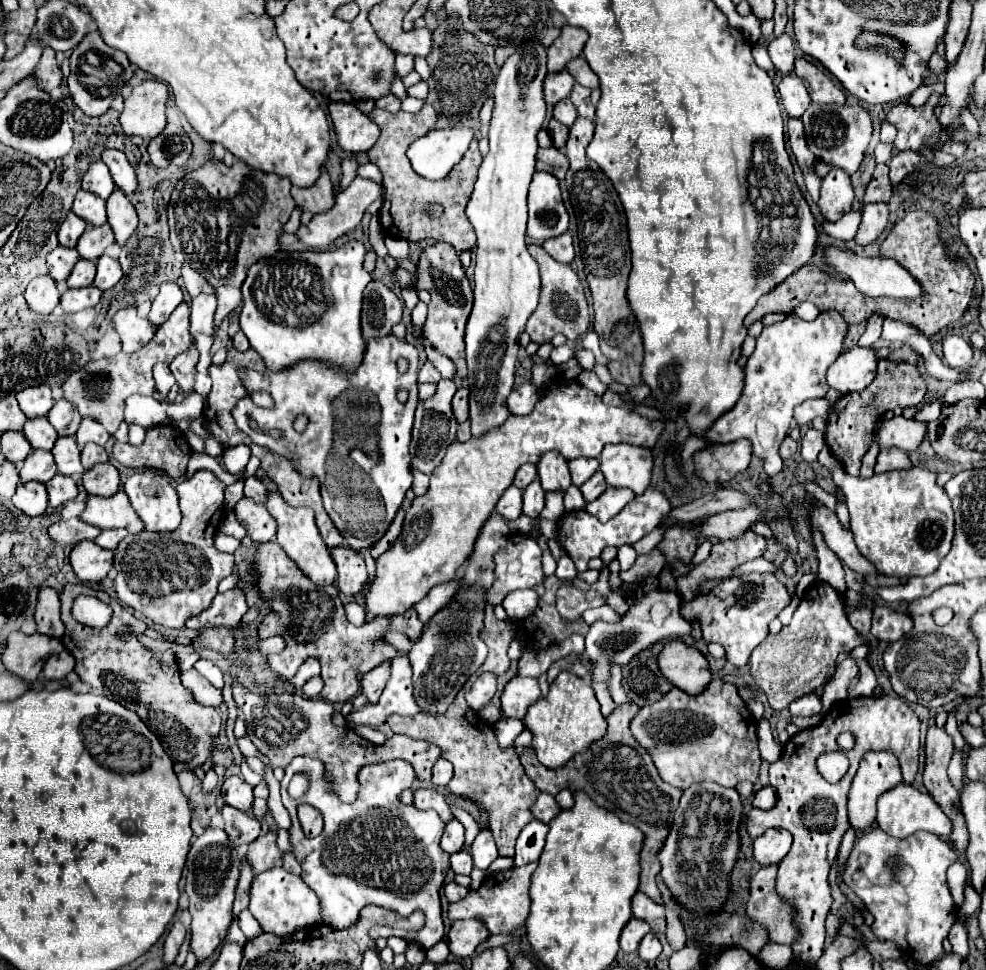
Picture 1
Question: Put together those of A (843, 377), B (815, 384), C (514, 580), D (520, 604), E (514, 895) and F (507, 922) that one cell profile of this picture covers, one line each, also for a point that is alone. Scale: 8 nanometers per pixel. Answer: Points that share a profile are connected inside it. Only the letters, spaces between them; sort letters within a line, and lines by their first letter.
A
B
C
D
E F

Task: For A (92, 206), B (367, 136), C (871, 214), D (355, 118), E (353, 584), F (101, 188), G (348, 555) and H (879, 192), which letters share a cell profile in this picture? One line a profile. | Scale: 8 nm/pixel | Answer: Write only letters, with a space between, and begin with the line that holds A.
A
B D
C
E G
F
H

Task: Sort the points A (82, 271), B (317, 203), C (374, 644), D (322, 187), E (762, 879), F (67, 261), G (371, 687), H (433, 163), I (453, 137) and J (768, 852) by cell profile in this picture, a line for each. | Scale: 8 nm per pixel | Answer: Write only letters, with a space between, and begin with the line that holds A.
A
B D
C
E
F
G
H I
J

